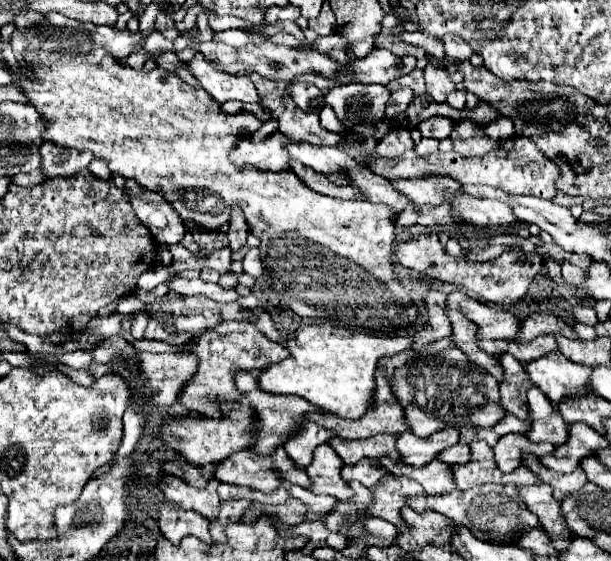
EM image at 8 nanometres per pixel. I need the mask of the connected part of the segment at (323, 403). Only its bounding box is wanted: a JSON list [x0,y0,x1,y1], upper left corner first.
[258,325,412,421]

